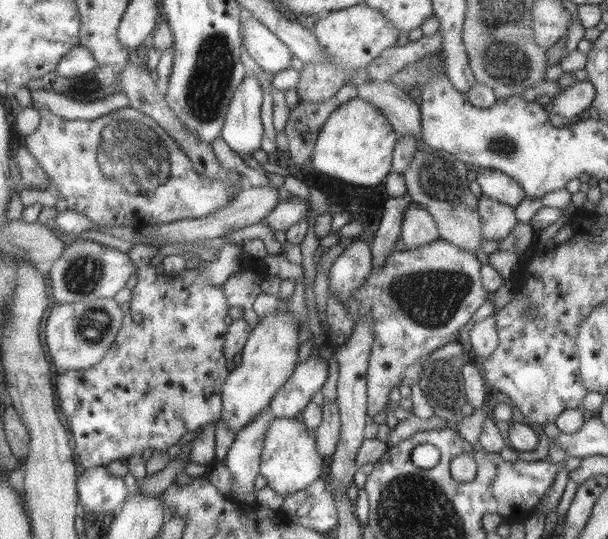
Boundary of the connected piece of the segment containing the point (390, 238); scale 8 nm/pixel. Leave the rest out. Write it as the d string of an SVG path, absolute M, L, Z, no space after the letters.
M406 192L399 197L390 196L384 202L378 229L369 244L373 269L379 269L386 263L394 242L400 237L403 213L411 203L412 198Z

